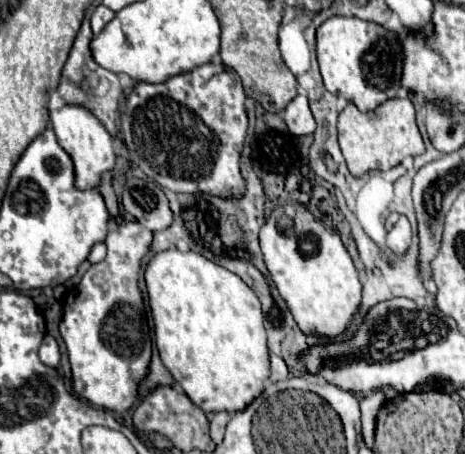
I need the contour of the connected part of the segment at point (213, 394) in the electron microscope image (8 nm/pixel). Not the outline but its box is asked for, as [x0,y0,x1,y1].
[145,249,269,415]

